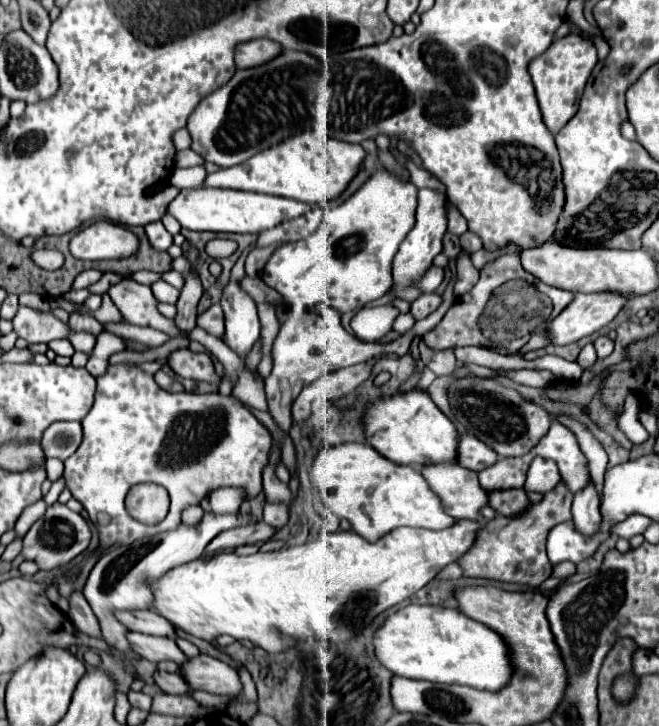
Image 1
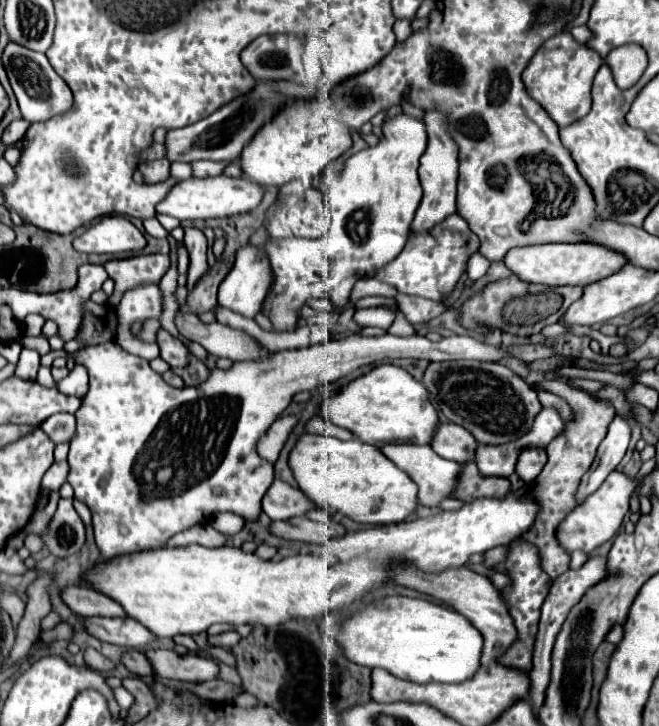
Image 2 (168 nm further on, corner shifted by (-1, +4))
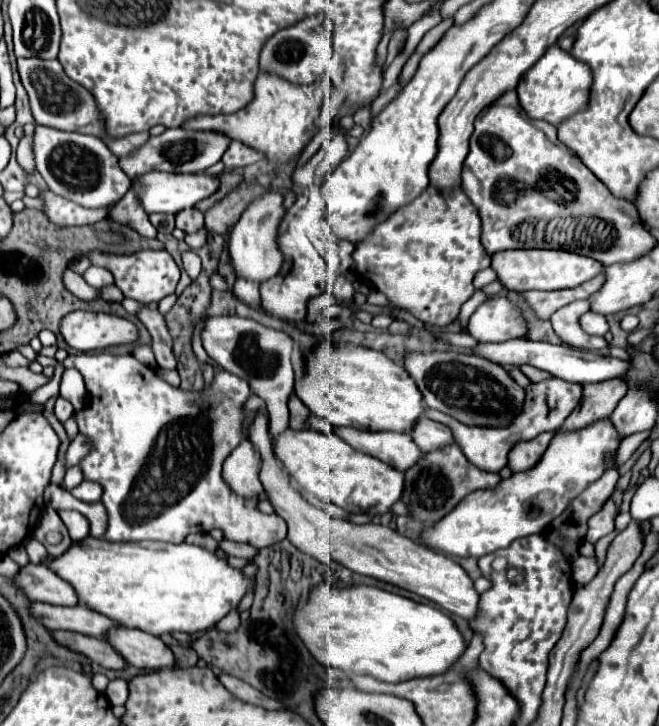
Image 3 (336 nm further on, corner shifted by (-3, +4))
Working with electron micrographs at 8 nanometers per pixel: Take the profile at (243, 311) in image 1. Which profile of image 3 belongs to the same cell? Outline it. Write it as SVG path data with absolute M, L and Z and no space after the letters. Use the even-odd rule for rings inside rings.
M267 192L261 198L257 198L241 216L241 220L235 224L229 236L229 256L233 274L237 278L245 278L257 284L263 284L265 280L273 278L281 268L281 252L277 248L277 224L283 218L283 196L279 192Z

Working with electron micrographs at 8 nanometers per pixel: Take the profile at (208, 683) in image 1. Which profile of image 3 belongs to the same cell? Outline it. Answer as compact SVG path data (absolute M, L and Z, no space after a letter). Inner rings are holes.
M117 628L113 636L109 636L109 642L129 660L131 666L143 668L143 670L163 670L163 668L175 668L177 660L175 654L163 640L157 636L149 636L145 632L137 632L133 628Z

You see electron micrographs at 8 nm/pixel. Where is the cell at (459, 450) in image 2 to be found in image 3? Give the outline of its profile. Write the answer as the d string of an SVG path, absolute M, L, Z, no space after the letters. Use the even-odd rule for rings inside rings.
M427 416L417 420L417 428L413 428L411 436L413 436L413 440L417 440L417 444L423 452L435 452L435 450L443 450L443 448L455 444L453 430Z

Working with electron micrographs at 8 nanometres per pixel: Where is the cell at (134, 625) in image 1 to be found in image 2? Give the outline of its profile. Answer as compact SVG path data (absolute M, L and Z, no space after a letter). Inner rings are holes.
M65 586L61 600L69 606L71 612L81 616L125 616L117 602L87 586Z

